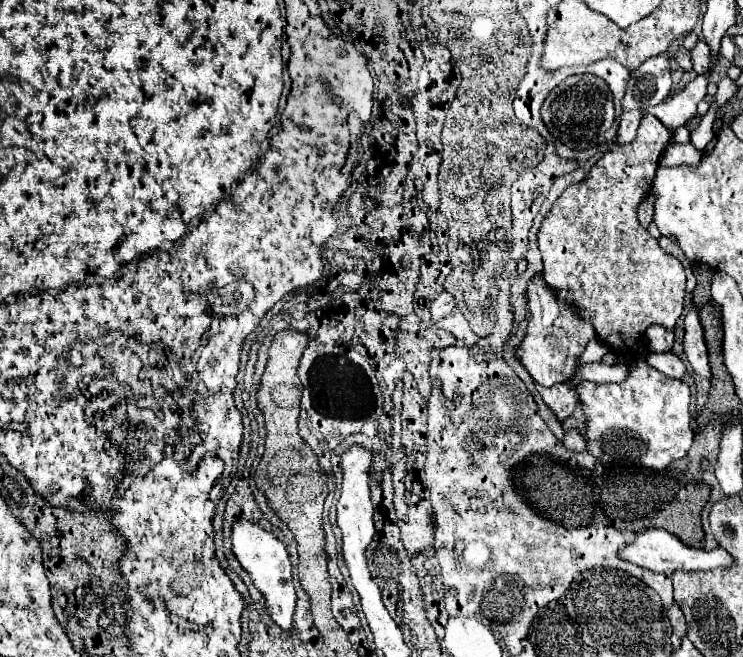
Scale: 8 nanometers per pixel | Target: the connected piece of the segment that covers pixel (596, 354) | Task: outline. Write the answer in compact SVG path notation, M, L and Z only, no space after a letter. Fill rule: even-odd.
M597 338L591 340L580 358L580 364L586 364L586 362L595 362L601 360L604 354L609 351L609 348Z

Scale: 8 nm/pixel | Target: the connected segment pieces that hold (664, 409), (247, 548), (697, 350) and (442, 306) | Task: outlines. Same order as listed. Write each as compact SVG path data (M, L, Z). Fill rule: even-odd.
M636 360L628 368L628 378L620 384L580 382L576 392L586 416L586 448L604 466L622 460L632 462L630 466L636 468L660 472L688 454L694 430L690 424L690 388L686 382L664 376L646 360Z
M238 518L232 524L232 552L240 566L250 574L254 586L262 592L266 610L270 618L284 630L292 628L292 614L296 608L296 590L292 584L292 564L286 552L286 546L272 534L266 532L262 526L250 524L244 518Z
M690 308L690 312L686 314L686 334L684 334L684 350L688 356L690 366L694 368L696 374L710 378L710 364L708 364L708 350L706 350L706 342L704 342L704 332L702 332L702 324L700 318L696 314L696 308Z
M440 292L434 300L432 300L432 308L430 308L430 316L434 322L442 320L444 316L448 316L454 310L454 298L448 292Z

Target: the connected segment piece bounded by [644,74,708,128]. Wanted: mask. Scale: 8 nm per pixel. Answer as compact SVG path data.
M698 74L684 86L684 90L676 92L662 104L644 112L652 112L668 128L684 126L690 118L696 116L696 106L706 96L706 86L708 86L708 74Z

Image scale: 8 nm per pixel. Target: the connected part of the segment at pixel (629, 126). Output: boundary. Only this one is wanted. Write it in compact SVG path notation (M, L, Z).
M642 110L622 112L622 120L620 120L618 136L616 136L616 144L618 146L624 146L624 144L628 144L628 142L634 140L643 116L644 112Z

